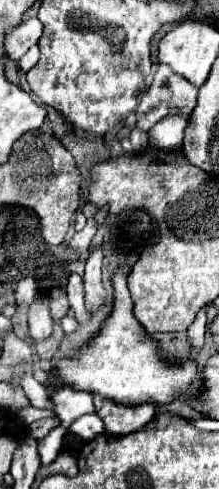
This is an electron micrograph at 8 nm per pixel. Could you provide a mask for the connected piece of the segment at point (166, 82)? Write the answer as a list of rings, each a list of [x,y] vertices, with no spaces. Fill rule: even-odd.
[[[160,65],[136,109],[136,127],[150,131],[166,115],[182,113],[188,117],[196,107],[196,95],[198,87],[168,65]]]

